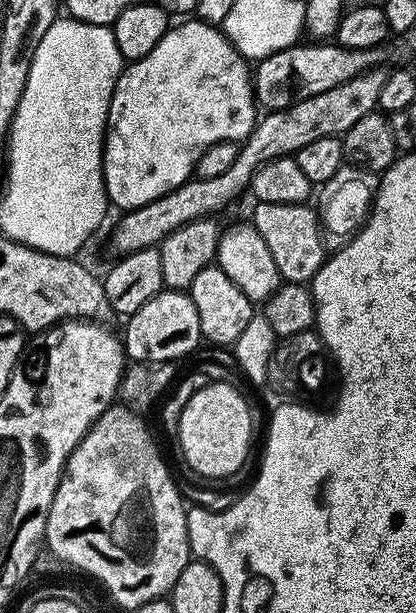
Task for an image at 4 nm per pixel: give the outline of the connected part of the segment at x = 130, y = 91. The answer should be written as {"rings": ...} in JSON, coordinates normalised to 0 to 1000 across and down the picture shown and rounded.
{"rings":[[[476,29],[450,31],[459,33],[425,41],[423,46],[421,41],[404,44],[397,62],[387,62],[387,69],[377,69],[377,75],[368,75],[368,82],[358,82],[358,88],[349,88],[349,95],[313,100],[298,109],[296,119],[281,127],[281,140],[272,147],[272,160],[257,188],[257,220],[248,225],[248,295],[252,297],[260,328],[274,338],[279,333],[286,343],[337,339],[397,316],[421,313],[438,300],[462,292],[483,251],[493,251],[493,245],[502,245],[502,238],[543,228],[582,232],[613,210],[618,201],[618,188],[613,189],[613,183],[618,184],[618,165],[608,142],[606,106],[587,98],[584,91],[546,67],[546,60],[536,57],[519,41],[495,39]]]}

